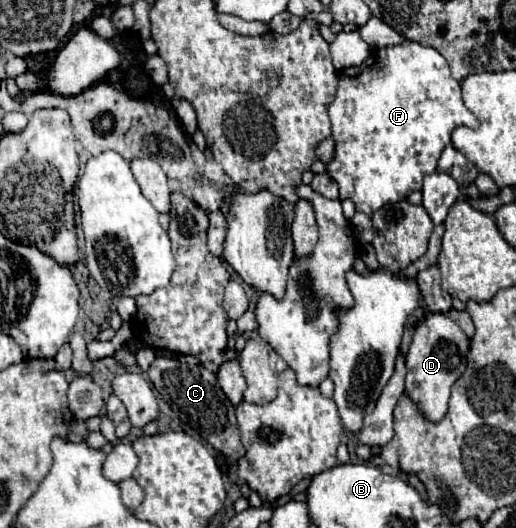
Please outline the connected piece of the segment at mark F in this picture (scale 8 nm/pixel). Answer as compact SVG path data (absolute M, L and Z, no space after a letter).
M405 40L405 42L399 44L399 46L377 48L377 50L373 50L371 58L369 58L367 62L363 62L361 66L341 70L341 72L339 72L337 96L335 96L333 104L329 106L329 118L331 118L331 124L333 124L333 140L335 140L337 148L335 148L335 158L333 158L333 162L327 164L327 174L333 176L333 180L339 184L340 200L347 198L355 200L355 208L357 208L359 212L363 212L363 214L369 214L369 216L371 216L373 212L377 212L383 204L405 200L409 192L421 190L423 176L425 176L425 174L431 174L431 172L437 168L439 156L441 156L443 148L445 148L447 144L451 144L451 132L453 132L457 126L477 128L477 118L465 108L465 104L463 104L463 100L461 100L461 84L451 76L447 60L445 60L435 48L421 46L419 42L413 42L413 40Z

